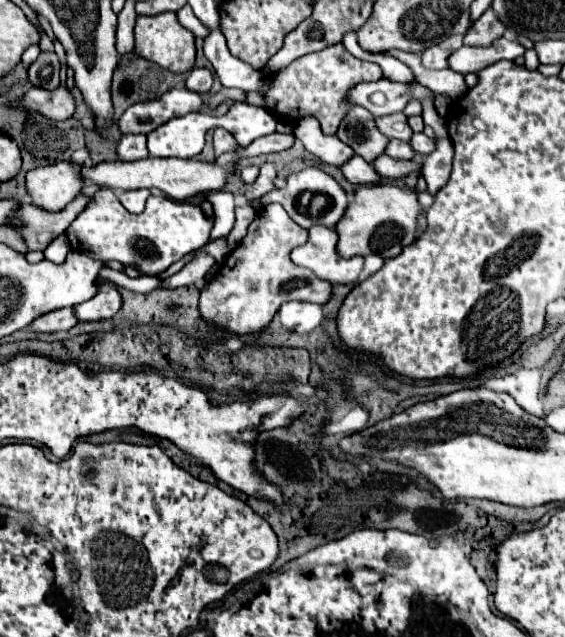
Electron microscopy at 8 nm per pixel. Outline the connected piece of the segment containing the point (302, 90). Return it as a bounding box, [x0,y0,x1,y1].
[246,43,382,135]

